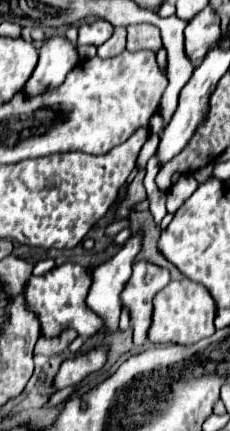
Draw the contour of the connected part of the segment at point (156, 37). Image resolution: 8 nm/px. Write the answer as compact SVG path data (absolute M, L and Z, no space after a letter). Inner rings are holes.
M148 23L140 25L130 25L128 27L128 51L138 51L138 49L152 49L158 51L162 45L160 39L160 29Z

